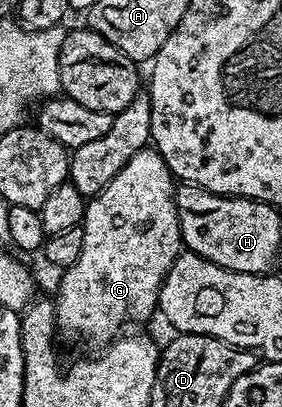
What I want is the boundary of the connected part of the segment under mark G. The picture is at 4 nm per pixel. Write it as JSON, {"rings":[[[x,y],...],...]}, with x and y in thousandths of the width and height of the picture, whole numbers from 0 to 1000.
{"rings":[[[521,361],[493,371],[482,381],[468,381],[468,391],[454,391],[454,400],[440,400],[440,410],[426,410],[426,423],[411,430],[411,440],[397,440],[397,450],[383,450],[383,459],[369,459],[369,469],[355,469],[337,484],[316,486],[305,506],[305,533],[291,541],[291,565],[298,568],[298,609],[284,614],[284,636],[270,636],[270,646],[255,646],[216,673],[220,693],[206,700],[206,730],[191,740],[191,786],[202,806],[234,828],[277,838],[294,828],[319,848],[348,848],[344,853],[372,853],[408,835],[436,816],[433,799],[447,799],[457,789],[518,789],[560,759],[560,717],[582,695],[582,686],[596,676],[596,666],[610,656],[610,646],[649,619],[645,580],[638,577],[638,548],[631,545],[631,521],[624,518],[624,499],[617,496],[617,477],[624,472],[624,437],[603,415],[582,400],[582,391],[560,369],[543,361]]]}

